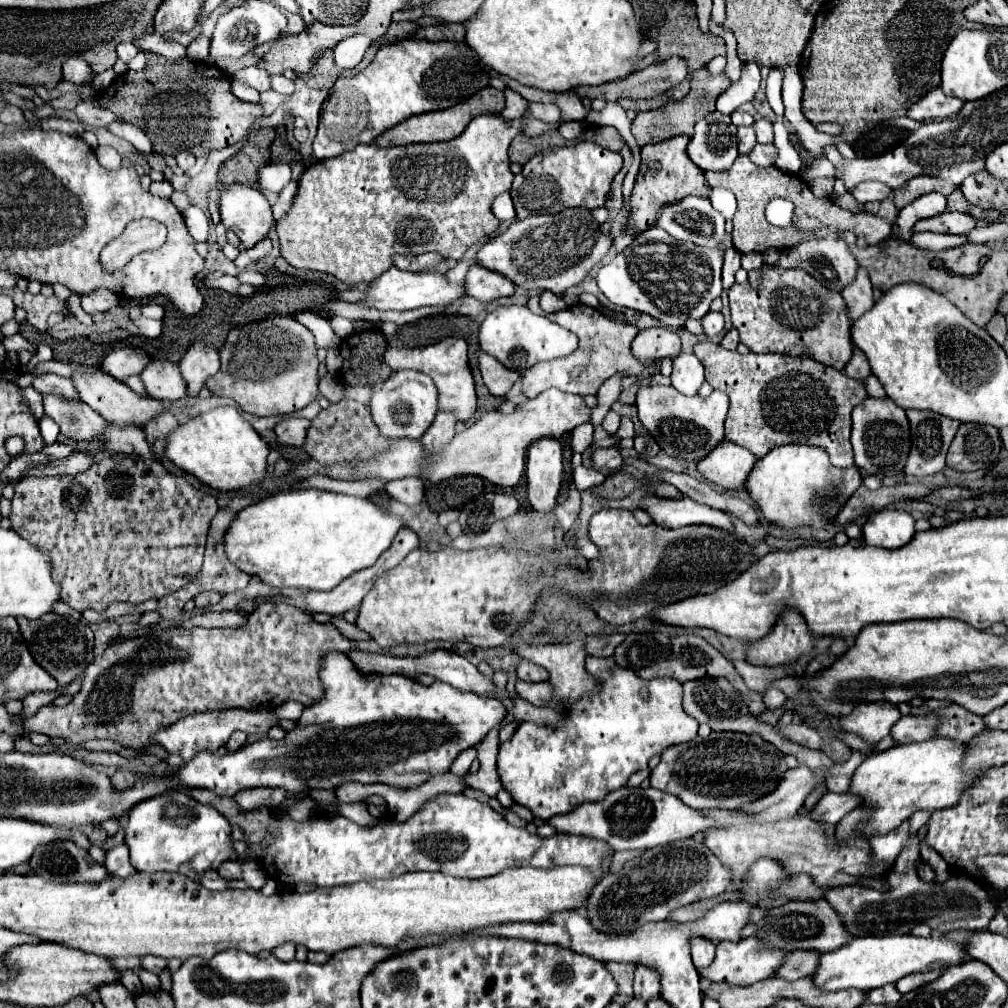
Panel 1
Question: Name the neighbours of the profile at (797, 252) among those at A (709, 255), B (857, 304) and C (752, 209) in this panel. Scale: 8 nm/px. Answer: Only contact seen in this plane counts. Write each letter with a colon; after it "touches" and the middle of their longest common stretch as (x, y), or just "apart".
A: apart
B: touches (852, 281)
C: touches (797, 243)

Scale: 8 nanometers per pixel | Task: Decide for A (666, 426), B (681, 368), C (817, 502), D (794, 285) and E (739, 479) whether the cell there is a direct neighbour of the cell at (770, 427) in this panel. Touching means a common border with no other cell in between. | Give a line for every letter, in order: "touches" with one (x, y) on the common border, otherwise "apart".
A: touches (727, 410)
B: touches (701, 363)
C: touches (809, 445)
D: touches (800, 356)
E: touches (743, 447)

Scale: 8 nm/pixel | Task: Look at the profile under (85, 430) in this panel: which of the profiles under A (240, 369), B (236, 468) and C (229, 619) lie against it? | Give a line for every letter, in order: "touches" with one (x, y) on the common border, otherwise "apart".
A: apart
B: apart
C: apart

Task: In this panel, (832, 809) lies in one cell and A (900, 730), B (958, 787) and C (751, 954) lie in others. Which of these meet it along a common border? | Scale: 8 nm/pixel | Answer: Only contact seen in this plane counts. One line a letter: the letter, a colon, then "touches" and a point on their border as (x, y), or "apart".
A: apart
B: touches (857, 794)
C: apart

